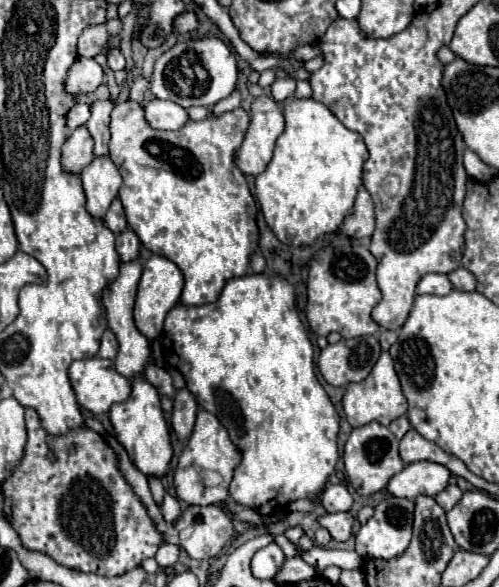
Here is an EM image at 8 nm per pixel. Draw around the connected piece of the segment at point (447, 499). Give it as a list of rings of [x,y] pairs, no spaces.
[[[454,482],[448,484],[446,490],[442,490],[442,492],[436,496],[436,502],[438,502],[446,512],[452,510],[452,508],[458,504],[458,500],[460,500],[460,498],[458,498],[458,490],[460,490],[460,488],[458,488]]]

